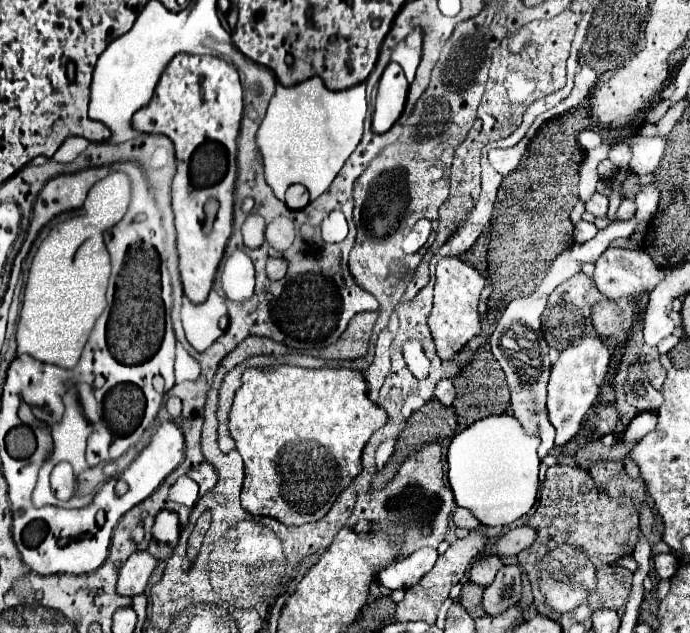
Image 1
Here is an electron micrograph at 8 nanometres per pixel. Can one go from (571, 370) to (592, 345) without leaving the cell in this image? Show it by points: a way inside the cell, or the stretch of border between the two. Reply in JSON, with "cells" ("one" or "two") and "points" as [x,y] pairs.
{"cells":"one","points":[[576,354]]}

